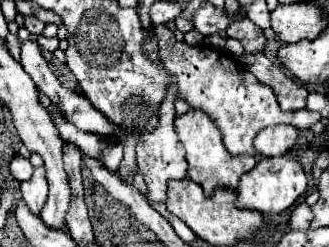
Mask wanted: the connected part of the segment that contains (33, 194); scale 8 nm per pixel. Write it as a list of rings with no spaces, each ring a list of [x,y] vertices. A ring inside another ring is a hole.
[[[42,167],[34,169],[34,175],[30,181],[20,183],[20,193],[22,193],[22,199],[28,205],[28,209],[34,215],[40,215],[40,211],[46,203],[46,197],[48,197],[48,181],[46,181]]]

